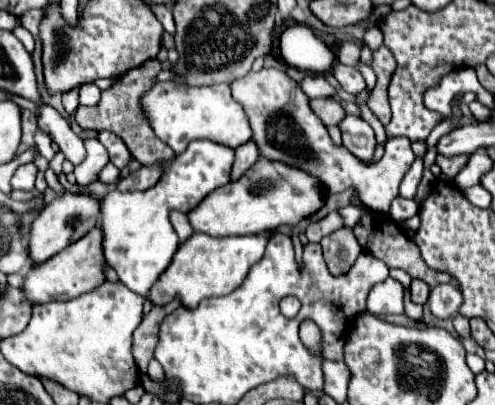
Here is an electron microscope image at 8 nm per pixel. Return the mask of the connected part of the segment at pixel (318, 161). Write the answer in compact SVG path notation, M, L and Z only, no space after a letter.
M263 67L261 71L249 71L245 77L231 83L231 91L233 99L249 117L253 139L257 141L263 157L269 161L283 161L319 177L329 195L355 189L369 209L389 213L391 201L399 195L399 183L415 161L415 153L411 151L411 141L407 137L389 137L383 159L375 165L365 165L345 147L335 147L325 125L321 125L319 117L311 111L309 99L299 83L287 77L281 69Z

